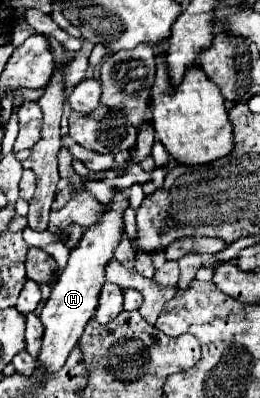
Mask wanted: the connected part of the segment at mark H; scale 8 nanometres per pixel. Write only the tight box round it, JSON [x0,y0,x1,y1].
[35,193,129,375]

